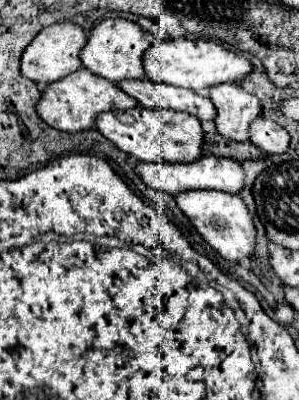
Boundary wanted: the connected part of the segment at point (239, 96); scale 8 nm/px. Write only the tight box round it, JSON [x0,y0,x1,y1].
[209,83,261,141]

